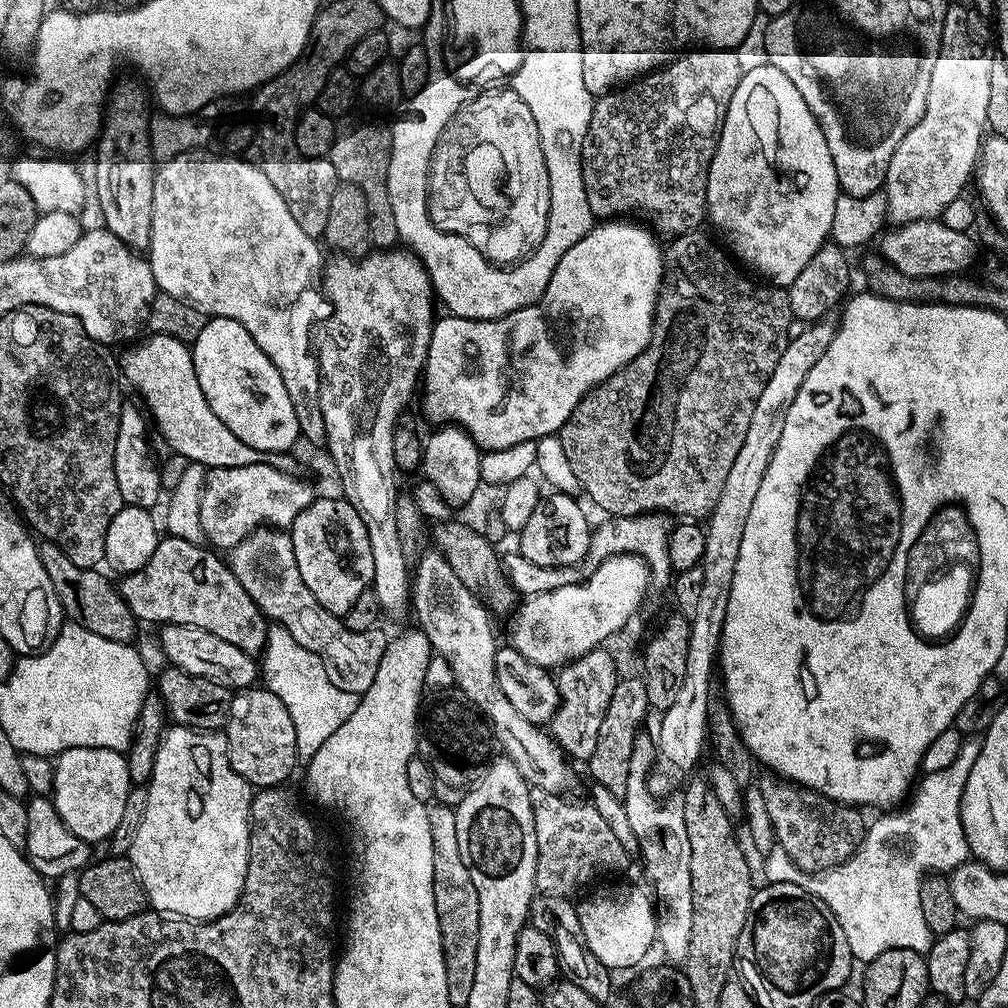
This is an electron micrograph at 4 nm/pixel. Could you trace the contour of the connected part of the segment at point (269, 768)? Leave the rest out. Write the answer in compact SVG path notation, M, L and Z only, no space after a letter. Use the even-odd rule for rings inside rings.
M263 686L241 688L232 697L228 722L222 729L222 735L228 739L228 757L230 766L247 784L257 789L274 788L285 783L284 779L296 768L296 739L294 738L294 721L290 719L290 710L282 706L282 698L275 696Z

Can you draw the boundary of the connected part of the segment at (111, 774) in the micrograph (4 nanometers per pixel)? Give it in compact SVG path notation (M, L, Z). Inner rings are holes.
M71 748L55 757L54 769L50 799L64 824L83 840L107 841L118 829L127 794L133 788L127 755L109 748Z

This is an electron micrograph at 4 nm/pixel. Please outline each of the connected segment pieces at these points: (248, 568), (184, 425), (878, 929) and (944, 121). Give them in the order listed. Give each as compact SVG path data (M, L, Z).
M271 526L257 528L227 553L226 563L234 578L242 582L242 590L250 594L265 617L286 629L298 646L306 646L306 650L314 653L339 688L363 694L370 682L374 682L374 674L378 674L378 662L382 662L389 637L383 636L379 627L352 632L341 617L321 606L318 598L310 594L306 582L302 582L302 574L298 574L294 542L287 531Z
M151 333L149 337L144 342L139 341L127 347L130 349L125 352L124 356L122 354L120 360L121 373L125 381L136 386L137 390L144 396L169 446L184 457L185 461L200 463L209 469L236 469L238 466L250 466L259 463L262 454L237 438L237 435L218 418L218 414L214 414L213 410L210 409L210 404L202 392L202 386L198 383L197 371L194 370L191 347L185 341L176 339L172 335Z
M965 735L962 750L956 752L954 762L950 762L950 766L933 767L928 770L928 773L925 771L919 777L910 799L903 807L877 815L880 817L873 824L871 821L867 825L864 839L860 841L855 854L846 862L828 868L826 871L804 872L786 854L786 850L775 845L763 859L763 862L765 861L763 879L771 884L792 882L796 886L802 886L806 892L816 896L820 901L826 902L831 912L838 918L838 924L842 926L846 940L850 942L853 957L857 961L867 962L878 958L878 954L886 950L899 948L914 950L921 954L928 953L932 948L934 937L930 926L926 924L926 918L922 916L920 881L926 872L924 867L935 862L936 855L939 854L943 844L958 844L958 846L964 844L962 814L960 813L962 794L966 790L966 778L970 778L970 770L974 770L974 762L978 762L978 754L982 754L983 741L983 735Z
M956 4L945 11L940 57L930 80L926 110L906 138L898 142L887 167L884 193L888 218L893 225L939 219L947 206L963 195L979 161L988 128L990 82L998 62L998 44L980 29L976 17L979 15L965 8Z

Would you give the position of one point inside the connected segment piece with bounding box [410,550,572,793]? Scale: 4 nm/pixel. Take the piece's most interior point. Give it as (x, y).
(459, 627)

